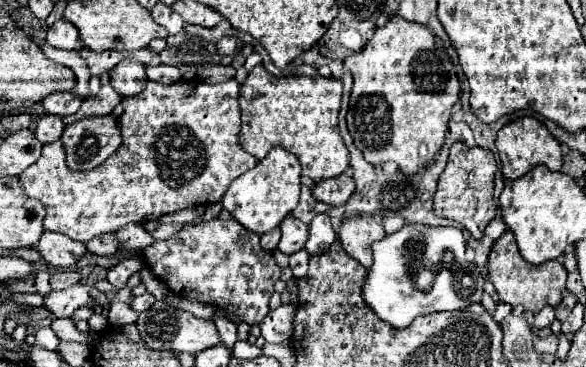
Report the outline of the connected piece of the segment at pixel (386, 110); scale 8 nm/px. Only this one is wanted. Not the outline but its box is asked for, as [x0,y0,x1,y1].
[345,16,461,176]

